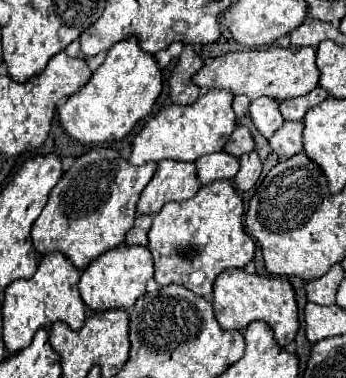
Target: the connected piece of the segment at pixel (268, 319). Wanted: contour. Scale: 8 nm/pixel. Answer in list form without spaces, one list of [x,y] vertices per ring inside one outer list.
[[[226,269],[214,281],[214,315],[222,329],[242,331],[252,321],[264,321],[272,331],[280,347],[294,341],[298,331],[298,311],[292,285],[286,277],[260,277],[256,273],[246,273],[244,269]]]

